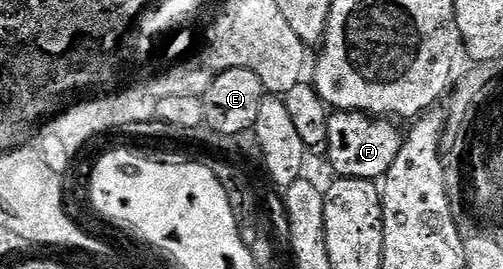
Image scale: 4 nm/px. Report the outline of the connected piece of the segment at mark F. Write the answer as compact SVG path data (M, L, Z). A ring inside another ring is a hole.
M336 111L328 118L327 145L324 148L328 154L331 167L339 178L381 180L394 163L395 157L401 152L403 132L393 124L393 120L386 117L370 116L361 111Z

